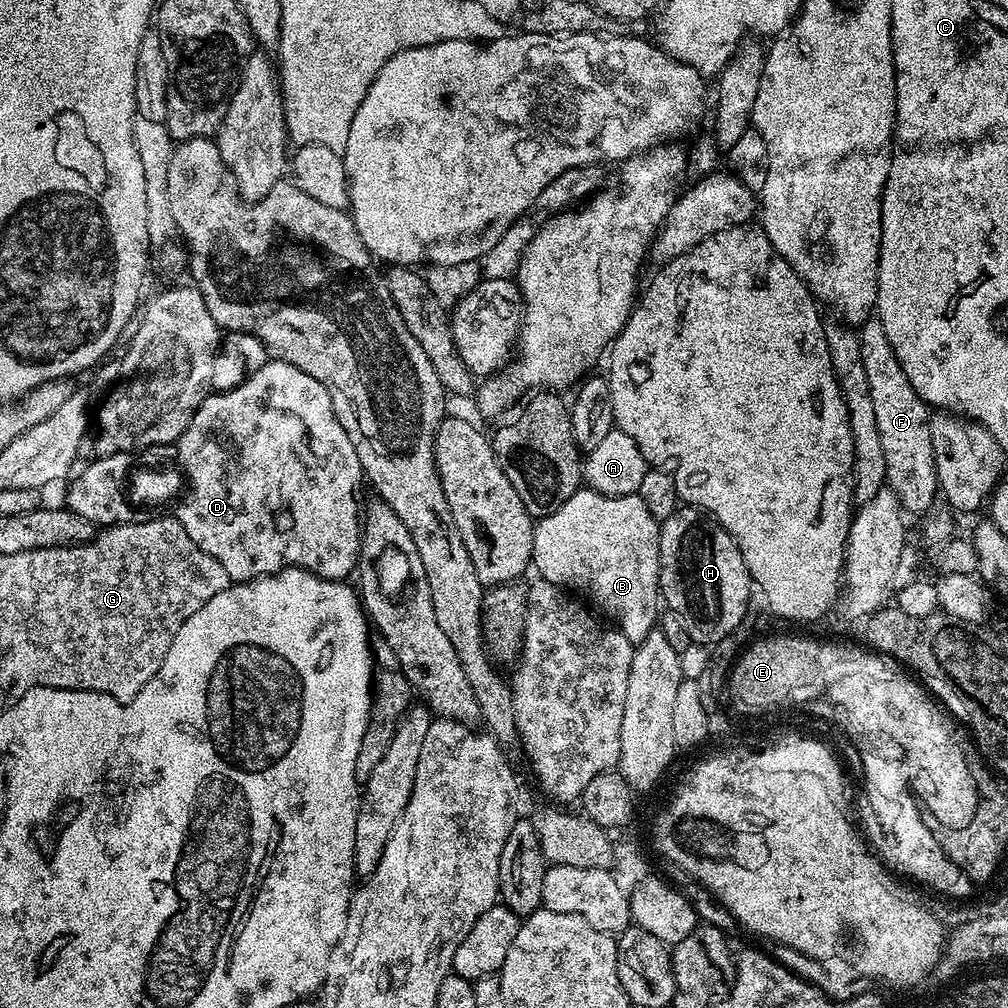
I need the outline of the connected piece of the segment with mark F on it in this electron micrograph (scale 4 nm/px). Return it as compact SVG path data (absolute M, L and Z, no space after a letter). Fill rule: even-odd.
M869 318L859 325L862 367L866 369L866 382L870 382L870 403L874 406L874 419L878 426L878 439L886 460L887 487L900 500L901 509L924 512L938 500L934 449L931 446L930 409L920 395L910 386L898 362L879 318Z

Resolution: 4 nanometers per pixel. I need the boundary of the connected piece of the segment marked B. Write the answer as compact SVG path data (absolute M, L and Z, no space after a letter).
M586 486L581 487L573 496L566 498L564 504L558 505L548 516L539 517L539 519L535 521L532 530L532 558L530 564L534 572L536 568L535 575L539 577L539 579L555 584L557 588L567 590L577 597L585 596L585 598L580 598L587 601L597 613L605 612L605 614L609 616L607 619L615 625L618 631L627 638L633 646L639 644L649 632L653 631L654 616L652 620L652 611L656 608L656 600L658 604L658 593L660 591L660 524L648 513L640 496L635 494L630 496L602 496Z

